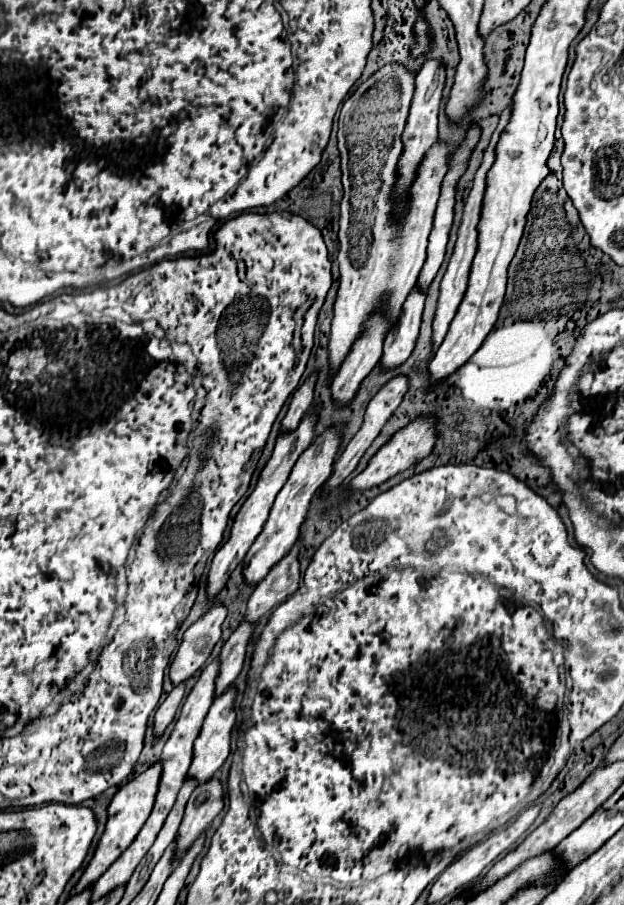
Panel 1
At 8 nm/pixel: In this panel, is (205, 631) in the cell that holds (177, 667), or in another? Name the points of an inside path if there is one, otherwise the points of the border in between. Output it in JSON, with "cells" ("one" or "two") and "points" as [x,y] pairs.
{"cells":"one","points":[[190,645]]}

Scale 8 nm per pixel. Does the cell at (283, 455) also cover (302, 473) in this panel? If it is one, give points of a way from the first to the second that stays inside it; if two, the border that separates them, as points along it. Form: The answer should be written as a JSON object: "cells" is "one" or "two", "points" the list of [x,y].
{"cells":"two","points":[[257,539],[269,518],[273,503],[277,498],[277,493],[281,491],[283,485],[287,482],[301,453],[314,440]]}

